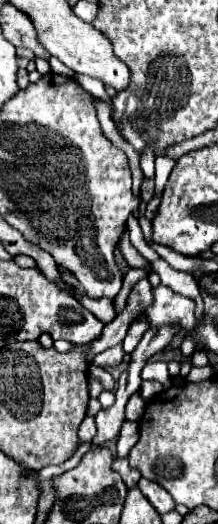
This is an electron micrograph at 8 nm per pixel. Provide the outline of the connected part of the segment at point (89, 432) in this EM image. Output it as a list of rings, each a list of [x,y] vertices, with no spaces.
[[[86,415],[78,430],[79,444],[92,442],[96,435],[96,430],[94,417]]]

